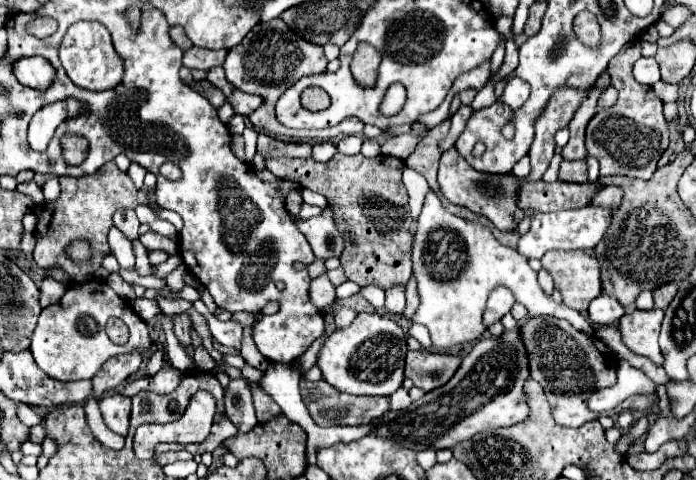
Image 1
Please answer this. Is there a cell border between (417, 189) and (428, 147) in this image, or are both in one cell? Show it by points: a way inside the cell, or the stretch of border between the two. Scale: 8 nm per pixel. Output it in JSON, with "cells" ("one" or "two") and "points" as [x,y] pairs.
{"cells":"two","points":[[405,164],[409,164],[409,166],[413,170],[418,171],[418,173],[421,173],[426,178],[426,181],[430,186],[430,190]]}

